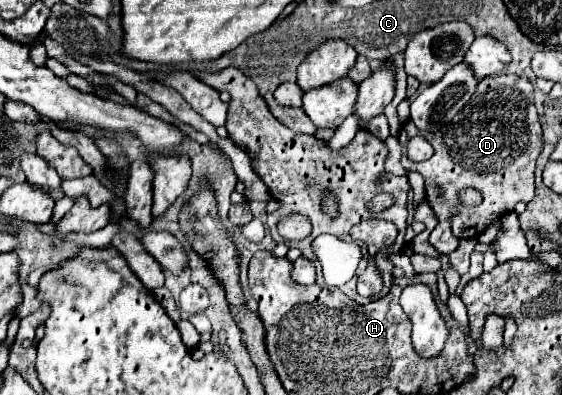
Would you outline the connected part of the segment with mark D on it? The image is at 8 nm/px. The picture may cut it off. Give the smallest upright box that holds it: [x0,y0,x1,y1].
[400,74,542,238]

